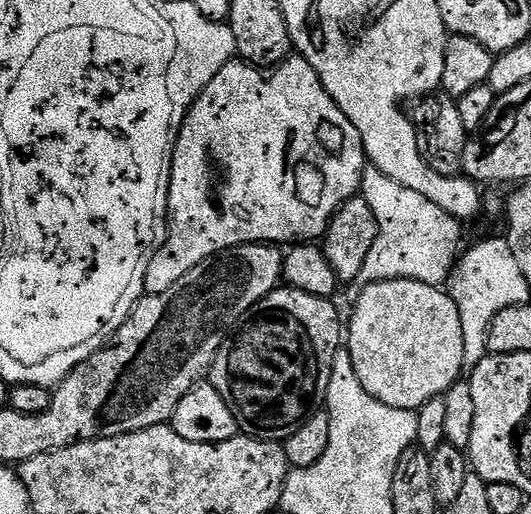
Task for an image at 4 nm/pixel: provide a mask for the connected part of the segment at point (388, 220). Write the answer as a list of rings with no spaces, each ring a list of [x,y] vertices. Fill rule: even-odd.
[[[374,165],[365,169],[362,196],[370,204],[370,208],[374,208],[374,216],[378,216],[380,235],[378,240],[374,240],[374,248],[370,248],[370,256],[366,256],[366,264],[362,264],[362,272],[358,272],[355,289],[361,291],[370,284],[398,279],[414,279],[416,282],[443,287],[456,262],[461,223],[450,217],[442,208],[438,208],[438,204],[426,200],[426,196],[418,196],[418,192],[398,184],[398,180],[390,180],[386,172]]]

